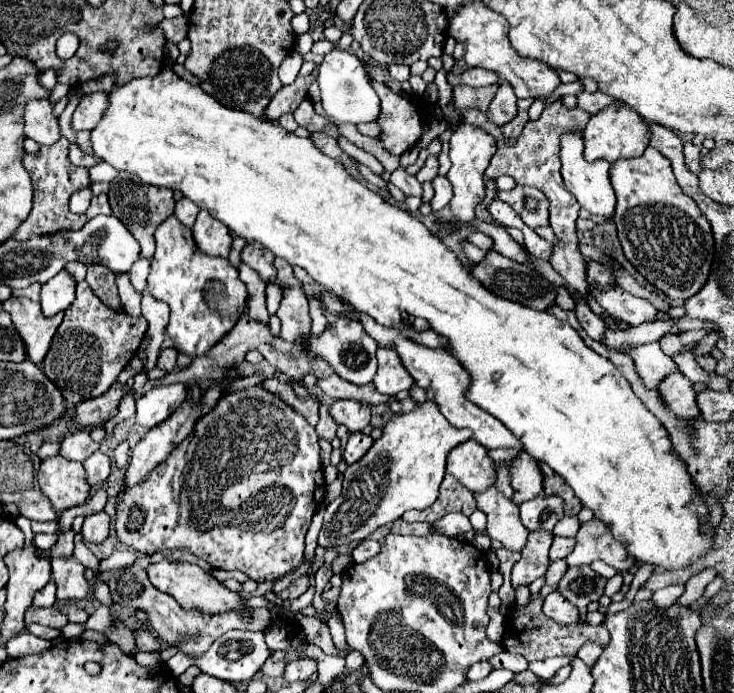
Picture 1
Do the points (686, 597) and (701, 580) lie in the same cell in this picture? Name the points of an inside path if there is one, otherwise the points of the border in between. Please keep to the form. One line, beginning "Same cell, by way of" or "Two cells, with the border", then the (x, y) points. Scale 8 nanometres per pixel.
Same cell, by way of (693, 589)

